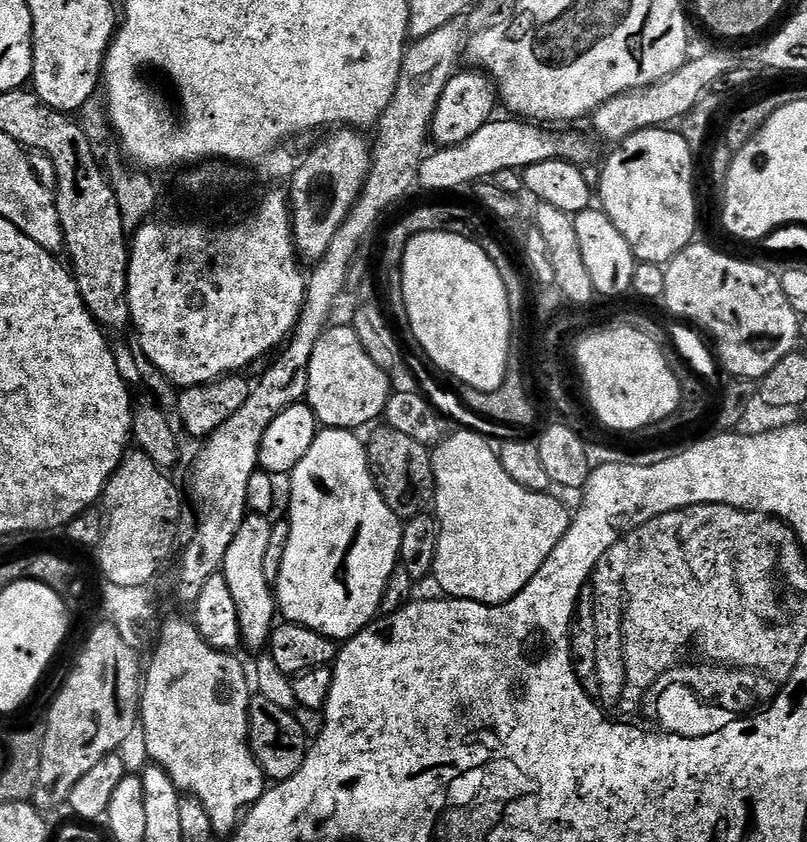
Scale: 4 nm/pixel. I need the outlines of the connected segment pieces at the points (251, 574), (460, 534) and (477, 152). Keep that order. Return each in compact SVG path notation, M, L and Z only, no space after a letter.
M249 515L244 525L234 534L234 542L230 542L230 550L226 550L222 575L226 578L226 586L234 598L234 606L238 612L238 626L243 647L263 649L278 620L278 605L273 585L268 584L262 566L268 543L270 543L272 524L263 515Z
M467 430L453 433L453 436L445 435L430 452L432 473L436 479L434 520L438 525L431 575L436 576L436 584L444 591L441 593L445 597L473 600L489 606L504 604L520 593L538 570L542 570L546 558L550 558L554 546L558 546L572 524L570 508L568 512L567 506L548 492L531 492L518 486L518 482L502 470L497 449L485 437Z
M493 118L484 124L477 132L470 134L466 142L453 144L451 146L441 147L440 152L429 151L420 164L420 175L418 177L419 187L424 187L428 192L452 192L455 188L467 189L469 186L484 182L492 174L498 171L510 170L519 173L525 168L534 166L538 162L550 162L551 160L565 160L571 164L587 165L588 159L592 156L592 144L580 132L560 132L562 130L548 130L552 132L543 132L543 127L537 126L532 122L525 122L520 118L507 118L508 120L499 120Z

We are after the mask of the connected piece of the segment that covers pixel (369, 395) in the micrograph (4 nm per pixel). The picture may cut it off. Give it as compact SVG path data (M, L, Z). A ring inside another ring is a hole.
M332 326L320 335L314 346L314 354L310 354L306 403L323 427L360 430L363 424L376 419L379 421L383 417L388 398L394 391L393 385L388 385L388 377L390 377L389 373L381 369L374 359L366 354L353 327L335 328Z

